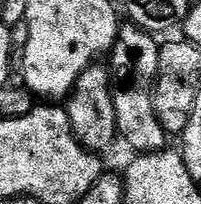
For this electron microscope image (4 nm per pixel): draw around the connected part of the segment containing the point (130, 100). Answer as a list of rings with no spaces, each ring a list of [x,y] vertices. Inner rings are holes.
[[[128,21],[120,28],[114,50],[117,63],[128,73],[121,81],[119,78],[117,86],[113,88],[119,136],[130,148],[137,149],[135,152],[140,155],[158,153],[169,148],[170,134],[164,129],[156,111],[155,79],[160,71],[160,46],[153,34]]]

